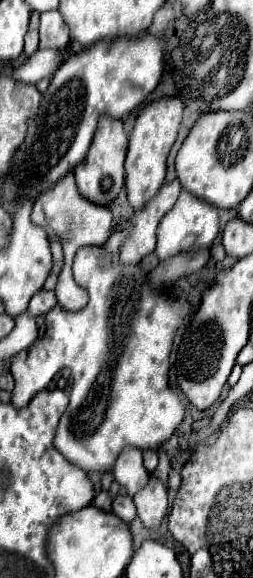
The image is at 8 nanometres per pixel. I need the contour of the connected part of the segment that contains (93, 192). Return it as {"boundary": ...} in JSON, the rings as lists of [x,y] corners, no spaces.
{"boundary":[[[109,116],[99,118],[97,132],[95,132],[93,144],[89,148],[89,154],[83,160],[83,164],[79,164],[75,168],[77,186],[79,186],[79,192],[81,192],[83,198],[87,198],[89,202],[107,206],[109,202],[113,202],[119,196],[119,192],[121,192],[121,188],[125,184],[123,162],[125,162],[125,154],[127,154],[127,144],[129,144],[129,138],[127,138],[127,134],[123,130],[121,120],[115,120],[115,118],[109,118]]]}

